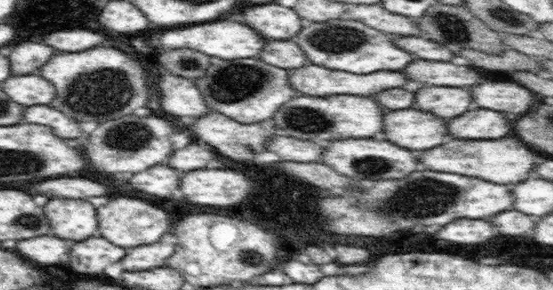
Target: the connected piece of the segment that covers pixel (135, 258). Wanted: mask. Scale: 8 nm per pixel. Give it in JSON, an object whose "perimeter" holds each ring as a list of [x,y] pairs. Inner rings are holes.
{"perimeter":[[[154,243],[138,248],[127,249],[126,255],[120,260],[124,272],[130,270],[152,270],[166,264],[166,258],[174,254],[174,246]]]}

